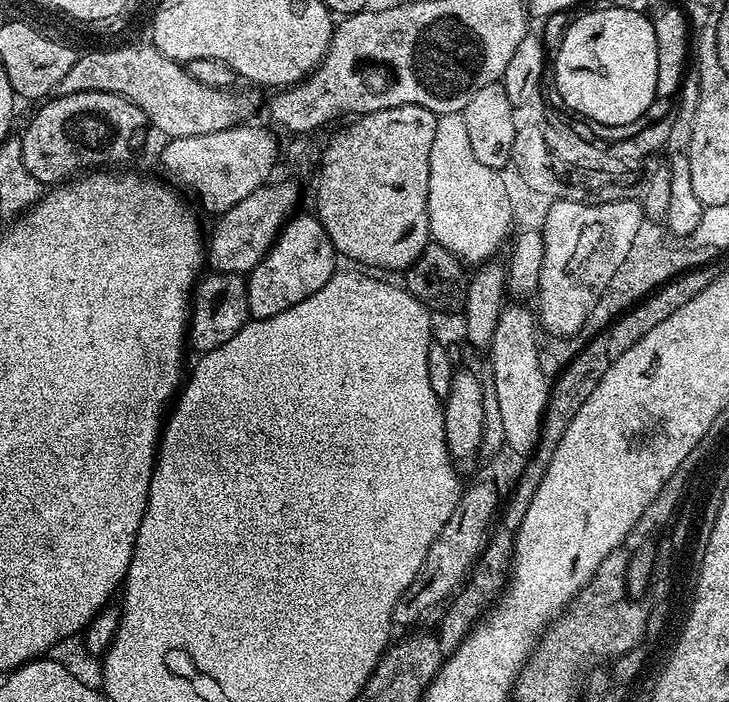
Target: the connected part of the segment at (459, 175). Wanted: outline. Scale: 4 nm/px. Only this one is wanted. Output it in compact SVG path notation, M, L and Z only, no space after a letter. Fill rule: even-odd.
M451 112L437 116L434 146L430 146L428 183L428 230L431 239L446 246L446 250L459 256L461 261L479 266L495 257L492 255L499 250L504 239L509 239L513 228L510 198L506 195L500 172L478 162L474 150L470 150L470 137L463 115Z

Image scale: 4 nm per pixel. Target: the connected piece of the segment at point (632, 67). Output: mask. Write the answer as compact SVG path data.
M597 6L593 12L588 12L585 16L573 19L569 23L568 29L564 31L562 42L555 49L556 55L556 92L560 95L560 100L572 112L577 112L580 116L585 116L588 120L593 120L596 126L609 128L610 126L626 126L643 121L643 116L649 115L652 103L656 101L656 87L658 86L658 42L656 41L656 31L651 19L645 13L636 11L635 8L605 8Z

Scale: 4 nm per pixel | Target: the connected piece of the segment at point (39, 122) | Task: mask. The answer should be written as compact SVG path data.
M109 92L53 95L37 108L19 139L26 170L43 186L59 186L85 170L127 165L136 135L146 128L142 110L134 102Z

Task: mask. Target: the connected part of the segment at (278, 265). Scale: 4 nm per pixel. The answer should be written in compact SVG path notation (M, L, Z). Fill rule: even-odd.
M293 215L279 231L272 248L255 269L247 273L248 311L253 320L274 318L274 314L282 314L282 310L290 310L290 306L298 306L302 298L310 298L314 290L322 290L326 282L338 271L338 253L330 242L330 234L322 226L315 215Z

